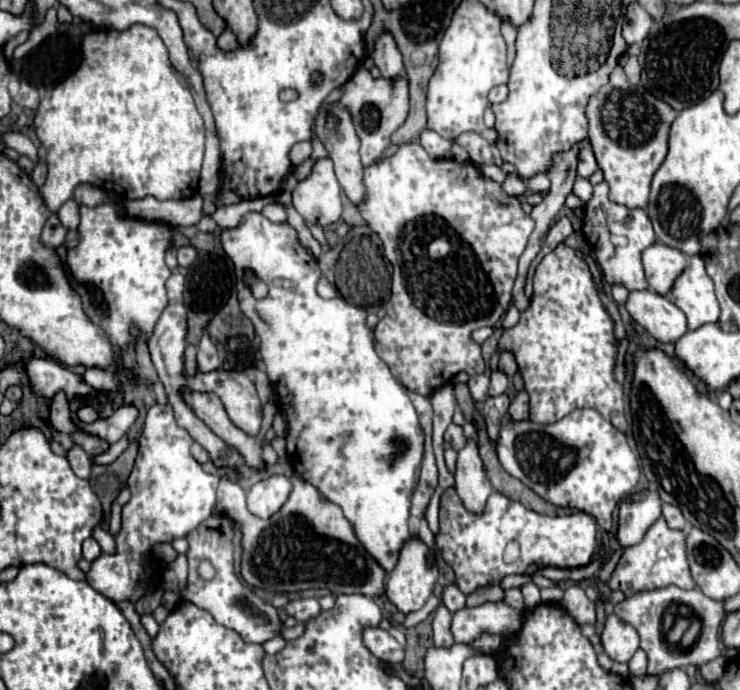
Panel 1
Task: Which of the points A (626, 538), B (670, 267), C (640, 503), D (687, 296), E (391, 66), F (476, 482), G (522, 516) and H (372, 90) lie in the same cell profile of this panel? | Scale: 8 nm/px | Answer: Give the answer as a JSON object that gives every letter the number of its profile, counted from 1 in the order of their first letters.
{"A":1,"B":2,"C":1,"D":3,"E":4,"F":5,"G":6,"H":7}

